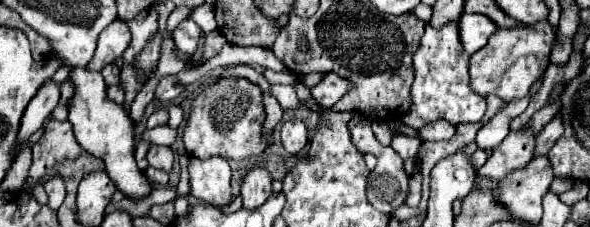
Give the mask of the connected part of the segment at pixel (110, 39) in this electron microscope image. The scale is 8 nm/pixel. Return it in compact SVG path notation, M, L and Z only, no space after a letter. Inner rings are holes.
M115 20L113 24L109 24L98 38L97 52L91 62L91 70L101 70L103 66L119 58L127 50L129 40L131 40L131 32L123 20Z

